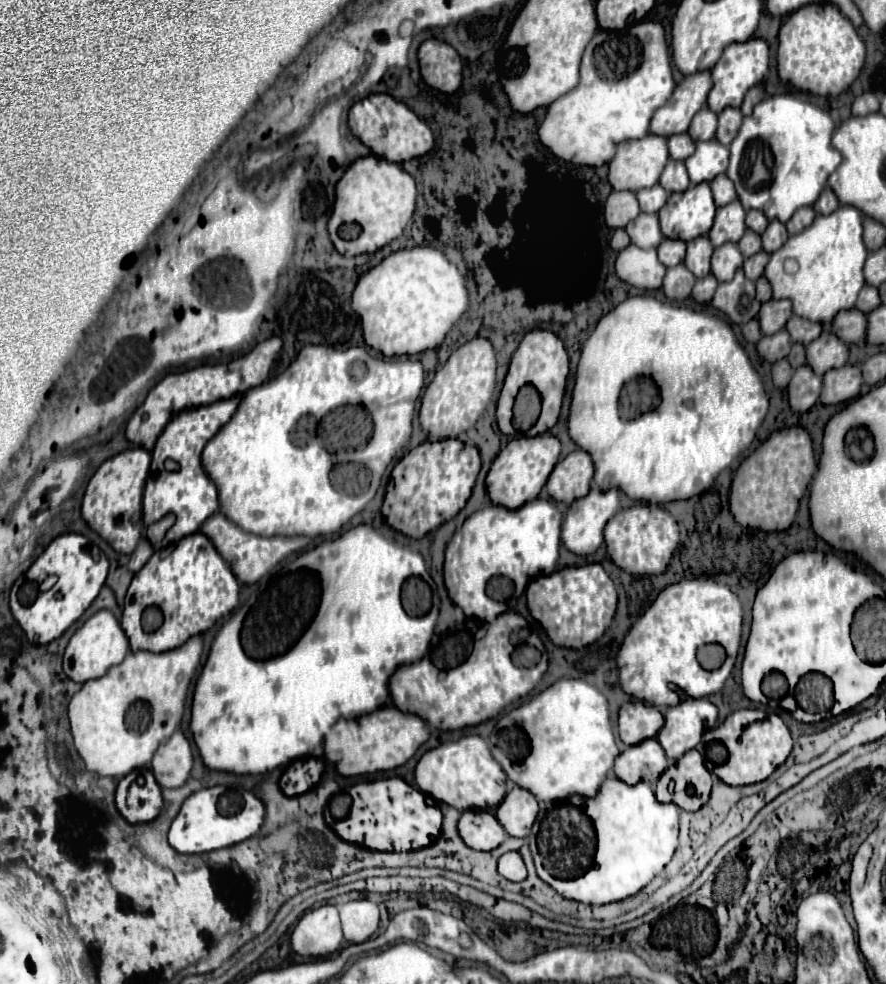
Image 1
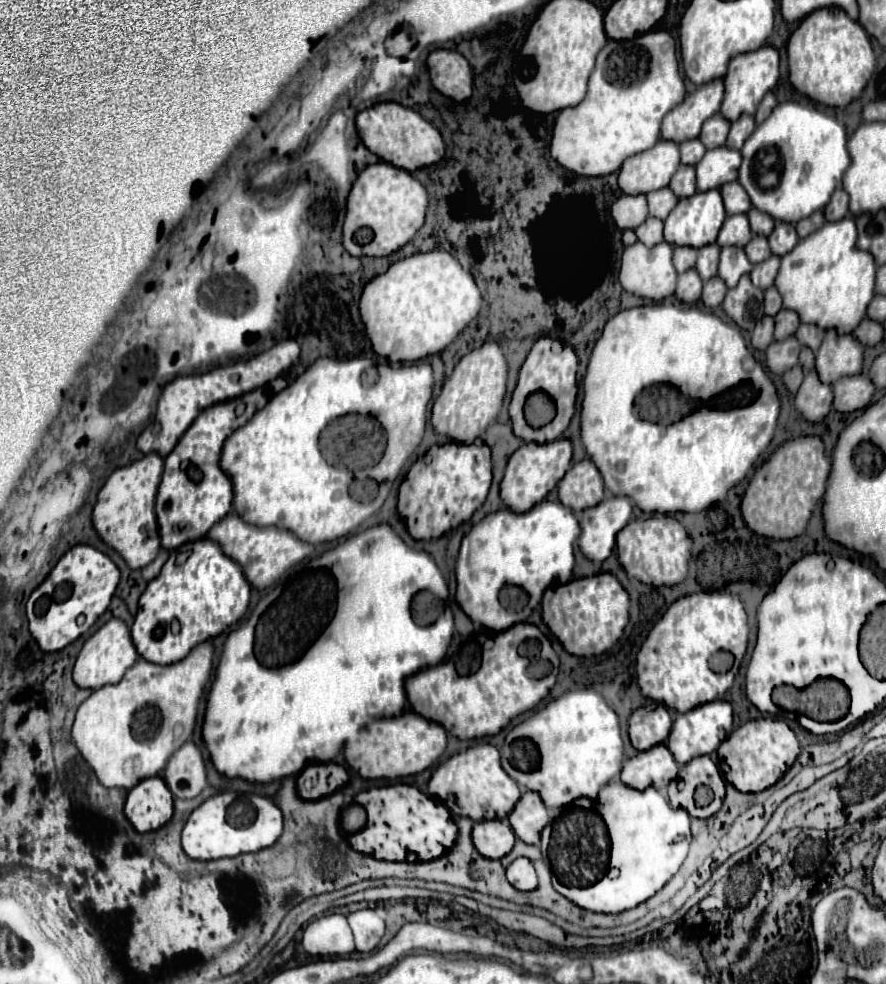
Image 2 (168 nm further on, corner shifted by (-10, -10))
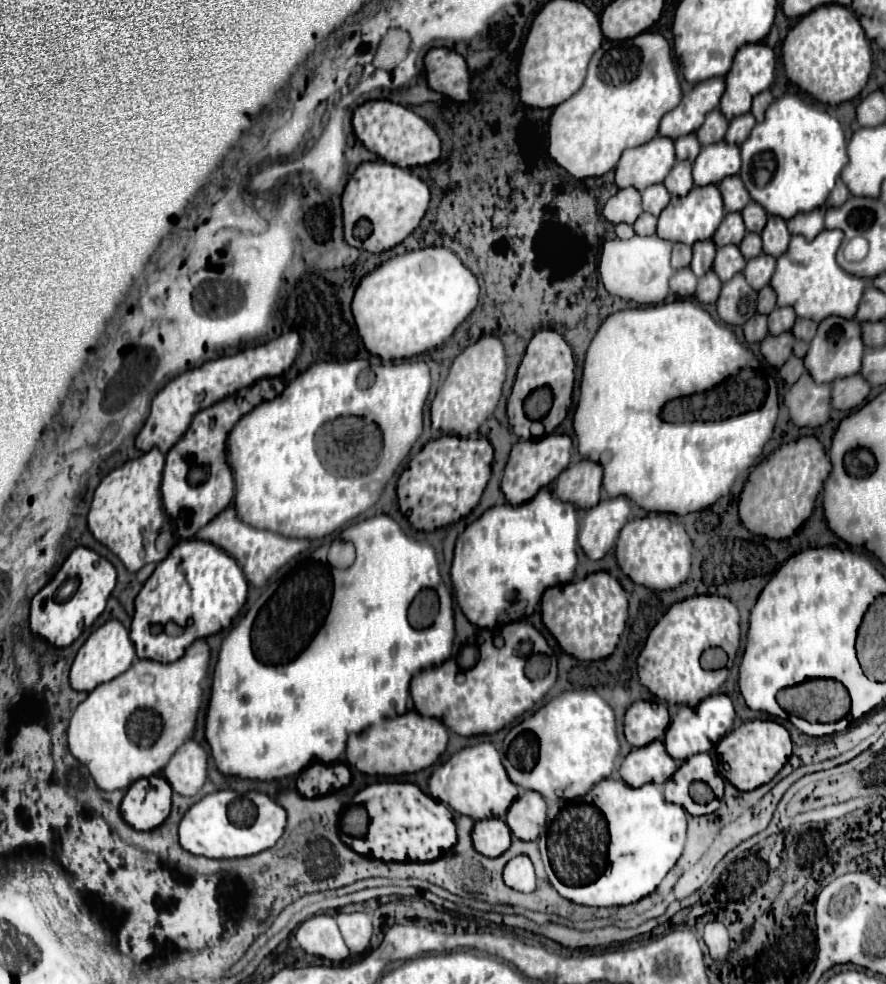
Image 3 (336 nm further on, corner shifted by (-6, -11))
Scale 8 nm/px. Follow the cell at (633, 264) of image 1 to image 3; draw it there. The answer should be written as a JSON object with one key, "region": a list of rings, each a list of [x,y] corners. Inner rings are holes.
{"region":[[[633,235],[627,241],[623,239],[605,241],[601,251],[601,261],[599,261],[599,275],[605,289],[611,295],[617,295],[621,299],[627,299],[639,305],[663,303],[663,299],[669,293],[669,279],[675,273],[669,263],[671,247],[673,245],[669,241],[659,239],[657,235],[647,235],[647,237]]]}

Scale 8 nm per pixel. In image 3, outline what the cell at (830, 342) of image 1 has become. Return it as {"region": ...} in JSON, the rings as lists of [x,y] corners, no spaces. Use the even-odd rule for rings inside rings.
{"region":[[[827,317],[819,323],[815,337],[811,339],[809,351],[805,355],[805,367],[811,373],[815,383],[831,383],[837,377],[855,375],[861,371],[863,357],[863,341],[861,341],[861,325],[855,319],[843,317]]]}

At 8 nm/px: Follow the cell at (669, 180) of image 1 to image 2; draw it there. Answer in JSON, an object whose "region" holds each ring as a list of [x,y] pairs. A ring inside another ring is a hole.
{"region":[[[679,166],[679,170],[675,172],[675,176],[671,178],[669,188],[673,190],[673,194],[677,198],[689,198],[697,192],[695,188],[695,168],[693,166]]]}

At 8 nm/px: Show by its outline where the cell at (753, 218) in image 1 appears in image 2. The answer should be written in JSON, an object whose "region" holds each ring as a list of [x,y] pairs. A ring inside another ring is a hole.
{"region":[[[751,208],[747,212],[749,222],[751,222],[751,230],[753,234],[761,234],[761,236],[769,236],[769,232],[773,232],[775,220],[771,216],[767,216],[765,212],[759,212],[757,208]]]}

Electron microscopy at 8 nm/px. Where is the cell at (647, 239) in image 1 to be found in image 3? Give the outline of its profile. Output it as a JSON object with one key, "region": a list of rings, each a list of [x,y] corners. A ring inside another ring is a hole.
{"region":[[[641,213],[641,217],[637,217],[637,221],[633,223],[633,229],[637,235],[653,235],[655,225],[657,225],[657,217],[653,217],[651,213]]]}

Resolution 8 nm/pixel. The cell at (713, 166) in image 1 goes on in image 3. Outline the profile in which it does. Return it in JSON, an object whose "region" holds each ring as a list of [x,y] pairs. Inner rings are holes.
{"region":[[[725,141],[705,145],[693,163],[695,185],[721,183],[729,175],[737,175],[741,169],[741,157],[737,145],[725,145]]]}

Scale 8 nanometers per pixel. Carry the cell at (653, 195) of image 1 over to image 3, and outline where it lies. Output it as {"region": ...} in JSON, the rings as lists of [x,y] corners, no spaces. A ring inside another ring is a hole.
{"region":[[[661,183],[649,185],[643,191],[643,211],[647,211],[647,213],[657,217],[665,209],[667,203],[669,203],[669,191]]]}

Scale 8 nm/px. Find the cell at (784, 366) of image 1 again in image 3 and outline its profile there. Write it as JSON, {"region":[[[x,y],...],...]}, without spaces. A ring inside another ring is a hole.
{"region":[[[791,355],[789,361],[785,361],[785,365],[779,369],[779,375],[781,375],[781,379],[783,379],[787,385],[793,385],[793,383],[801,377],[803,371],[805,371],[805,367],[803,367],[803,359]]]}

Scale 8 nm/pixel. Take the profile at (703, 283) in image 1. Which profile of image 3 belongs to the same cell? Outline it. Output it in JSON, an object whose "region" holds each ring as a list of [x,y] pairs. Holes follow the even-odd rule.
{"region":[[[709,271],[709,273],[705,273],[705,277],[699,279],[695,297],[701,303],[715,303],[719,297],[719,291],[721,291],[721,281],[713,271]]]}

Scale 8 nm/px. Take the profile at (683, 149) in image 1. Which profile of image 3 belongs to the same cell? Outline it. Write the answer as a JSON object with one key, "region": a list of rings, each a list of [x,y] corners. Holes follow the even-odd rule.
{"region":[[[695,133],[675,139],[675,155],[677,155],[677,159],[695,161],[697,155],[699,155],[699,151],[701,151],[701,145],[699,145]]]}

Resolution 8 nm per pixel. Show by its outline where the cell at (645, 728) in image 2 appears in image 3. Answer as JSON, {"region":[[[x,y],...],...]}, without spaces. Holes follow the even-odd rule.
{"region":[[[635,701],[625,713],[625,737],[633,747],[643,747],[665,735],[669,725],[663,701]]]}

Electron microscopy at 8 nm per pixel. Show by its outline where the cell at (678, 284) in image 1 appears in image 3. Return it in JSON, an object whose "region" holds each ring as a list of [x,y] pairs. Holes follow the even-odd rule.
{"region":[[[689,267],[675,271],[675,275],[671,279],[671,291],[677,297],[683,297],[683,299],[693,297],[695,287],[697,287],[697,277],[695,277],[695,273]]]}

